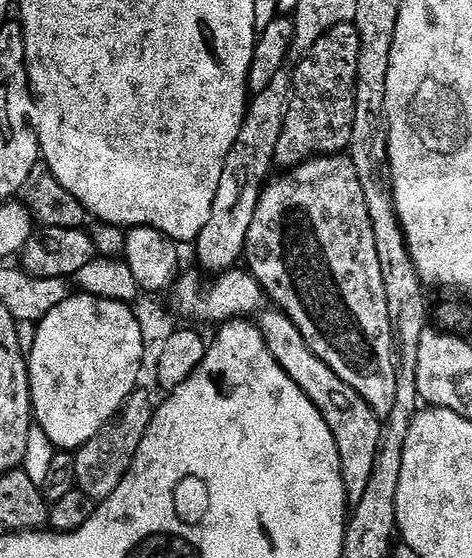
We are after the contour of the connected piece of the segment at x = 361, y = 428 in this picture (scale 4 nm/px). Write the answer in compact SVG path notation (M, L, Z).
M247 269L228 270L225 274L213 277L207 286L196 274L181 273L179 282L174 287L176 294L175 309L181 314L189 314L200 322L216 322L223 324L233 320L254 320L259 326L266 346L274 356L274 360L302 388L304 395L322 412L322 420L326 420L326 428L334 436L338 444L338 456L342 464L342 480L346 484L346 496L349 503L355 504L365 495L366 484L374 471L375 457L378 454L378 440L382 419L366 404L366 400L342 376L338 376L320 359L306 344L302 332L270 301L261 288L260 283L252 277Z

